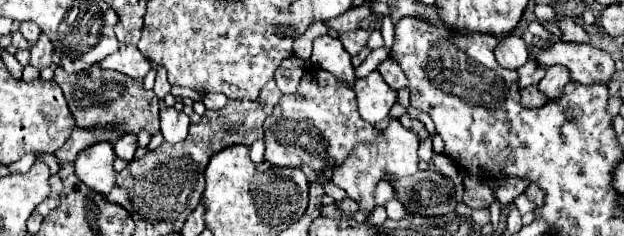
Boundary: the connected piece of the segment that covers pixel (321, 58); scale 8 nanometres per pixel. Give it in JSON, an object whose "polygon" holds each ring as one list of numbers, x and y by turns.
{"polygon":[[322,36,314,40,310,62,332,72,340,82,346,82,348,86,354,86,356,82,356,68,352,66,350,54,344,50,340,40,332,36]]}

